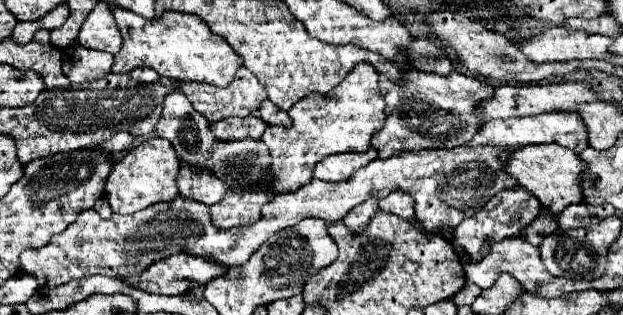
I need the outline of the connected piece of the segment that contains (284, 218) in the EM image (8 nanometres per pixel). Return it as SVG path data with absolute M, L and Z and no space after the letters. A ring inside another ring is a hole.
M549 112L549 114L523 116L523 118L505 118L505 120L489 120L483 124L483 128L475 134L471 144L467 144L467 146L457 146L451 150L399 152L387 160L377 158L377 160L369 162L367 166L359 168L349 180L343 180L343 182L323 182L323 180L313 178L311 184L307 184L295 192L277 194L271 202L267 202L263 206L263 216L259 218L259 222L255 222L251 226L229 228L229 230L221 230L221 228L215 228L211 224L211 212L209 212L209 206L205 206L205 204L199 204L199 218L191 216L191 212L187 212L187 210L175 210L167 204L155 204L155 206L145 208L141 212L135 212L131 216L113 214L109 220L101 220L101 216L95 210L83 210L77 216L75 224L71 224L65 232L53 236L47 246L35 248L35 250L25 250L23 256L19 258L21 260L21 272L35 276L39 280L41 288L43 286L45 288L57 288L57 286L63 286L75 278L85 278L91 274L103 274L103 276L113 276L113 278L139 276L139 272L143 272L143 268L149 268L155 260L165 260L167 256L173 256L175 252L187 252L189 256L211 258L211 260L225 264L225 266L243 266L251 258L251 254L267 238L271 238L279 230L295 226L295 224L299 224L299 220L305 220L305 218L323 218L323 220L337 222L351 208L365 202L367 198L381 200L381 198L387 198L393 190L409 192L415 198L419 218L421 218L423 226L427 228L427 232L433 232L441 226L455 228L459 222L463 222L465 218L471 218L475 212L479 212L489 202L489 198L493 198L501 190L511 190L511 188L519 186L517 180L507 176L503 164L507 164L507 156L511 150L515 152L515 150L531 146L531 144L559 144L559 146L573 150L575 154L581 154L583 148L587 148L587 130L585 130L585 126L577 114L563 114L563 112Z

